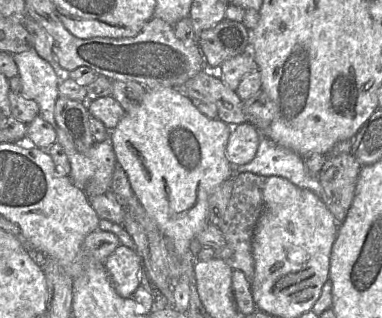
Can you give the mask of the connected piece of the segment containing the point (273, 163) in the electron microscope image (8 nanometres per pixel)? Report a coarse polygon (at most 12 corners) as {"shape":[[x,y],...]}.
{"shape":[[261,138],[239,174],[286,178],[325,201],[318,176],[297,153]]}

